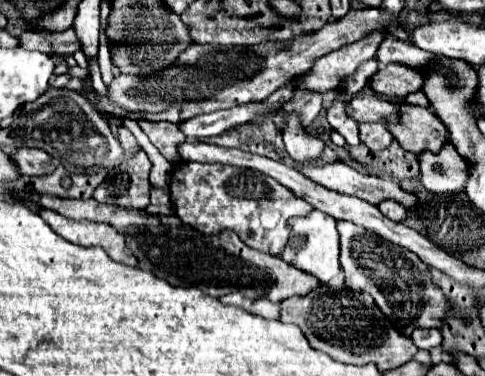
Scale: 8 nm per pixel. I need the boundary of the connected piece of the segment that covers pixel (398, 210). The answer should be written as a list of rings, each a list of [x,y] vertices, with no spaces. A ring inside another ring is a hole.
[[[385,199],[385,201],[381,201],[379,205],[379,211],[383,211],[383,215],[385,217],[391,217],[393,221],[397,221],[397,223],[403,223],[405,221],[405,207],[401,205],[401,203],[397,203],[397,201],[393,201],[393,199]]]

